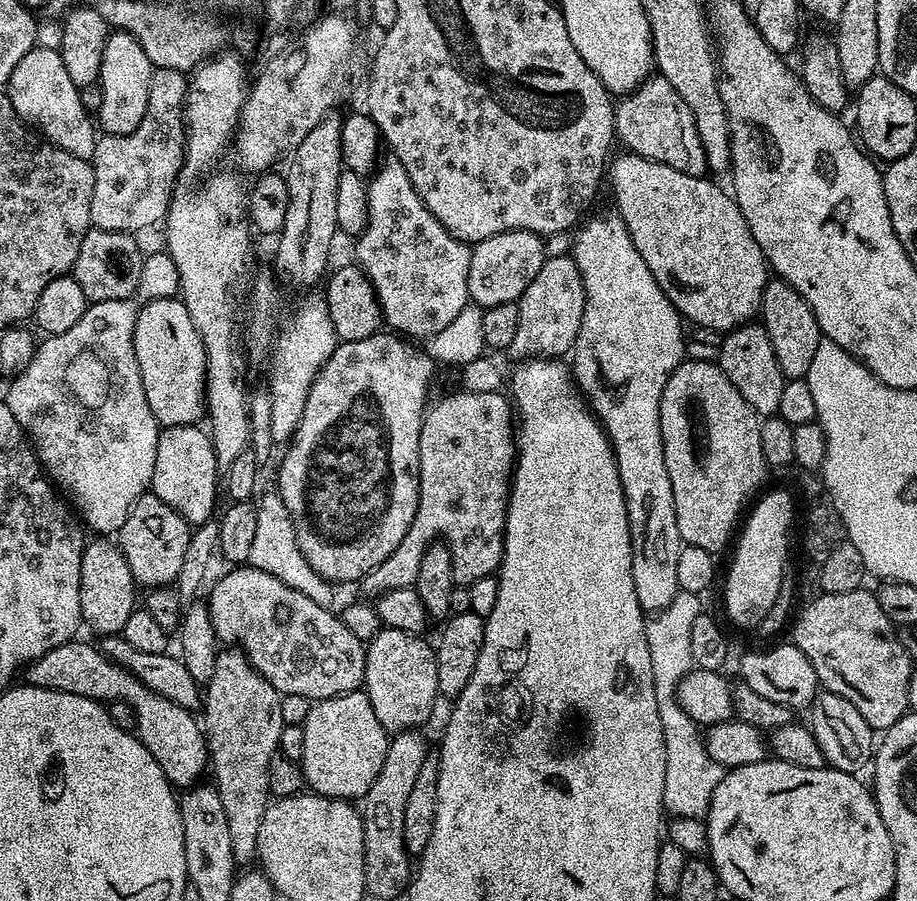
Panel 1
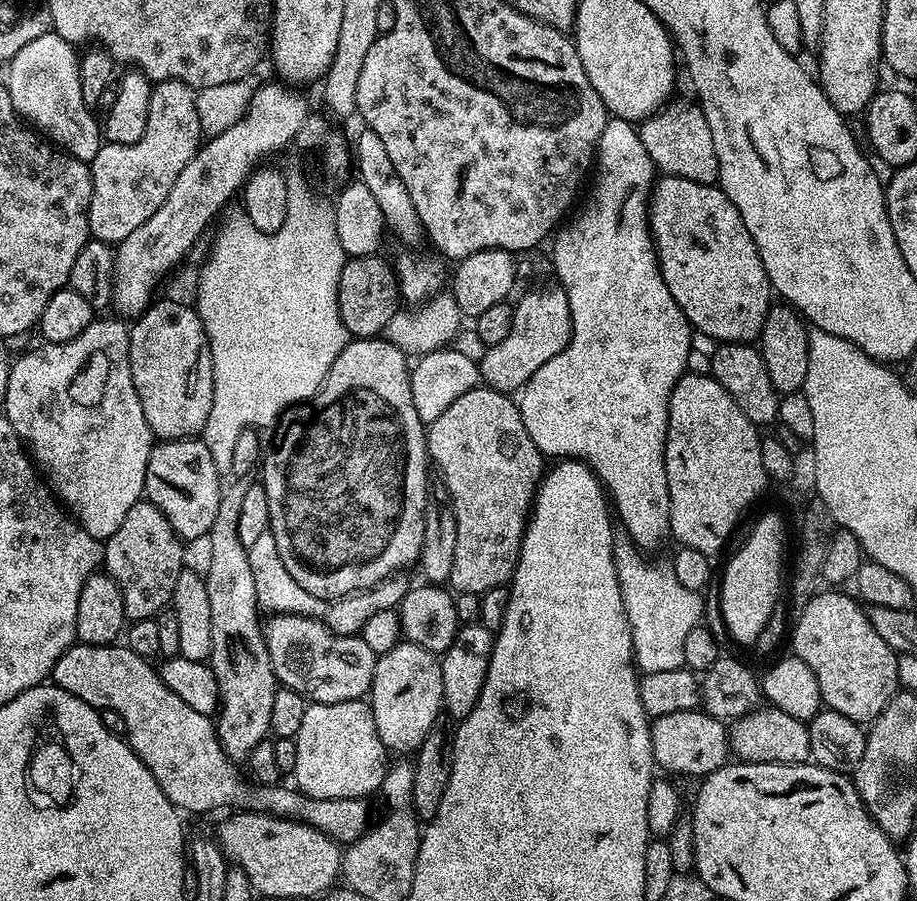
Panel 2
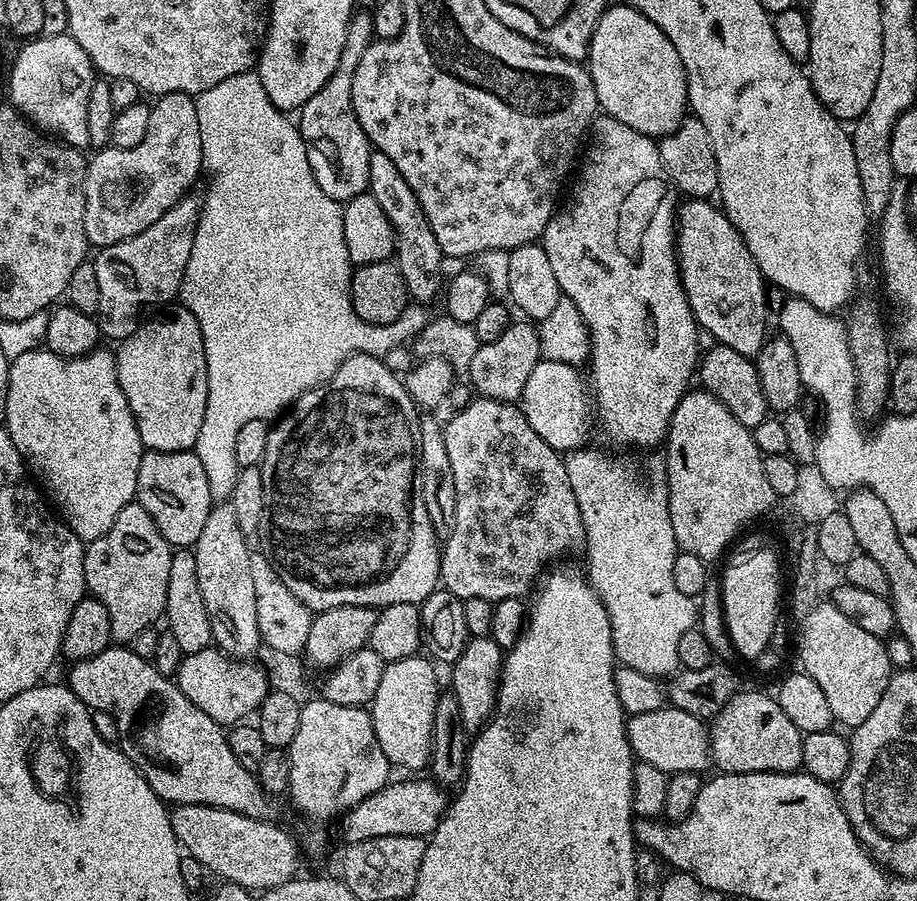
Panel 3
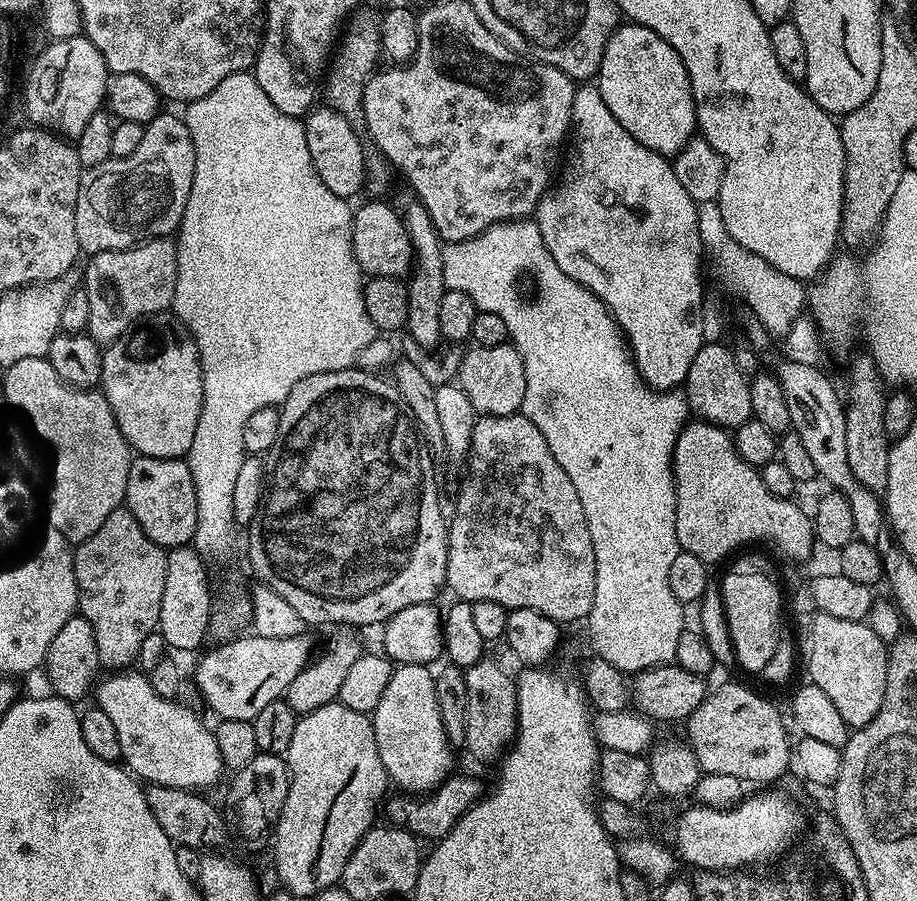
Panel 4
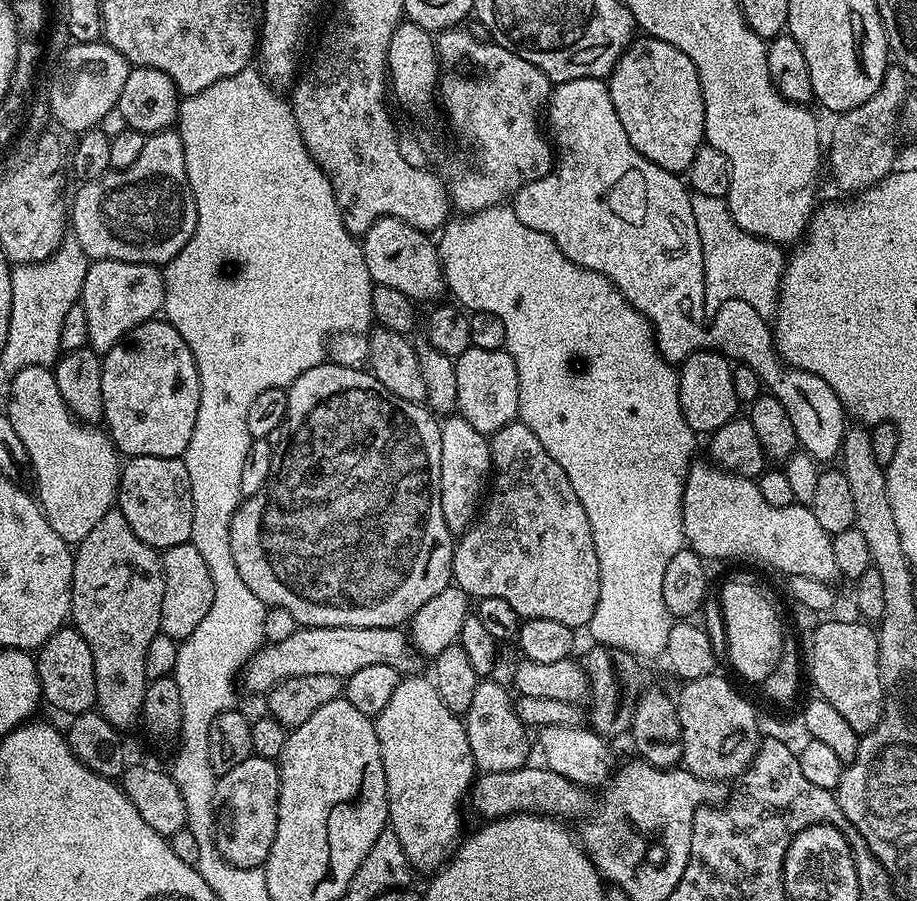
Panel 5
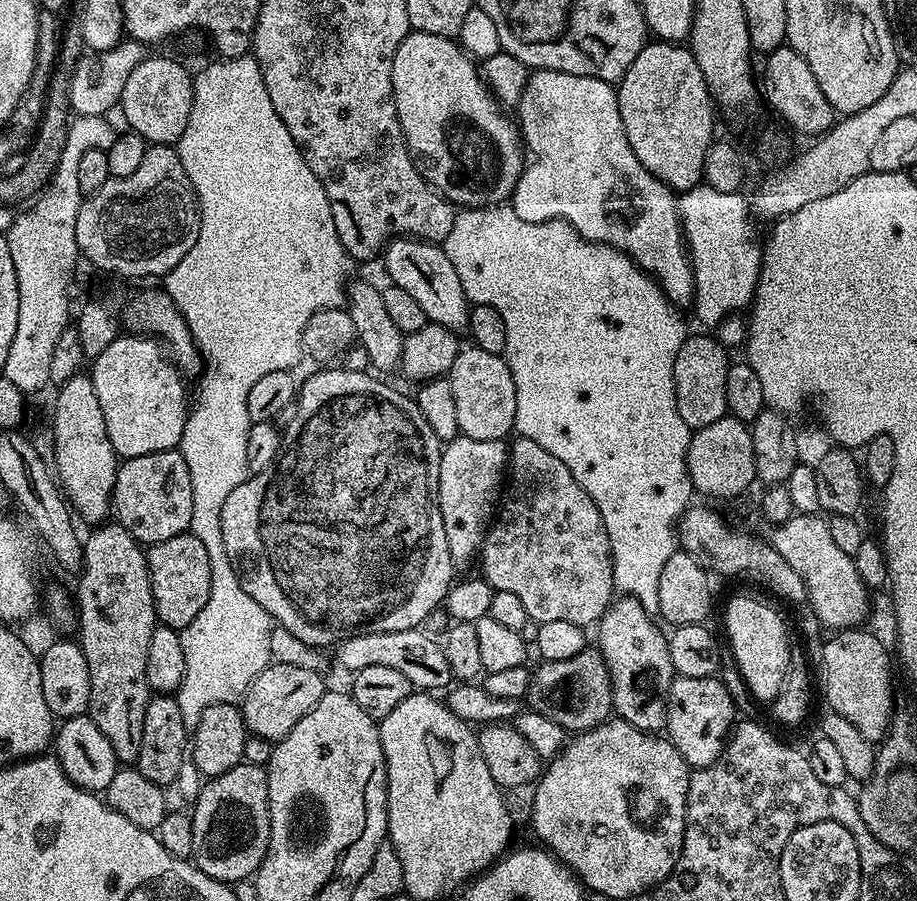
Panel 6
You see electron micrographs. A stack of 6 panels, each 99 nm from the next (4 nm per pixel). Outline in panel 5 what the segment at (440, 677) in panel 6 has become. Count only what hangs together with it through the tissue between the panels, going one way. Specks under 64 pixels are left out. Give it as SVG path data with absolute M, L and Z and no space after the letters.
M297 627L290 638L282 642L268 642L252 655L242 669L242 688L248 692L267 694L283 680L299 676L326 674L347 678L354 670L365 666L394 666L401 674L416 674L421 671L422 657L417 652L409 635L400 628L329 628Z

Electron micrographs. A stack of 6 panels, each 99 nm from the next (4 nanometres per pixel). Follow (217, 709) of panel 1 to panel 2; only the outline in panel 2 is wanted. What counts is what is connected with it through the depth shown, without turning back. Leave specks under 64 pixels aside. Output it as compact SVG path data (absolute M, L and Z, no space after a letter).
M253 473L235 475L232 482L221 489L218 513L208 535L210 542L210 560L208 570L204 572L207 582L207 593L210 601L211 654L208 662L215 680L218 682L220 707L216 716L217 732L220 745L234 762L245 761L254 746L263 741L271 731L270 715L274 706L274 694L278 681L273 674L273 666L269 658L269 650L265 644L262 620L259 620L260 607L257 602L257 591L254 587L254 574L251 573L247 548L238 541L239 511L242 510L243 499L256 483Z

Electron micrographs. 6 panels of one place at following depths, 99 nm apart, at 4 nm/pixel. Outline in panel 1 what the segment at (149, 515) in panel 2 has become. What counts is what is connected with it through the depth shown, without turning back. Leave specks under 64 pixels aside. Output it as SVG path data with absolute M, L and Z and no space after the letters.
M145 494L138 498L138 502L134 502L126 522L119 530L118 543L130 566L130 574L134 574L141 589L162 588L176 581L193 531L193 525L188 524L186 518L178 514L178 510L166 506L162 498Z

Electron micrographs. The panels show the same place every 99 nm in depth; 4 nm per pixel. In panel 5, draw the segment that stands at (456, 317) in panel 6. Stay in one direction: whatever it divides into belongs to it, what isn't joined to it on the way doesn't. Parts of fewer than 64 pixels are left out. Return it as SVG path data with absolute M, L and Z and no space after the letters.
M383 216L370 226L362 238L366 270L370 270L373 285L391 286L402 290L414 302L432 300L445 291L444 271L440 265L440 249L431 235L393 216Z

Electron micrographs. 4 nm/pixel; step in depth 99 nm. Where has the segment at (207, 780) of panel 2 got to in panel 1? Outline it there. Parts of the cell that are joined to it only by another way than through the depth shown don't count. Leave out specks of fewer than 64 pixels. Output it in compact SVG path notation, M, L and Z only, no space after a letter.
M73 638L67 640L62 646L54 646L54 650L46 650L46 654L42 654L42 658L38 658L33 664L28 665L26 669L27 683L33 684L36 688L62 690L66 694L78 694L82 698L101 702L125 700L136 715L135 735L140 737L146 750L150 750L150 754L154 754L154 762L158 762L158 766L162 766L162 774L166 774L166 778L177 789L187 790L193 787L203 777L200 775L204 770L206 772L210 764L208 743L205 740L201 721L197 717L195 720L192 717L195 715L189 709L170 702L170 698L162 698L162 694L154 694L154 690L147 688L141 680L136 680L134 674L127 672L121 664L114 663L97 645L95 648L94 645L87 644L86 641L80 639Z

